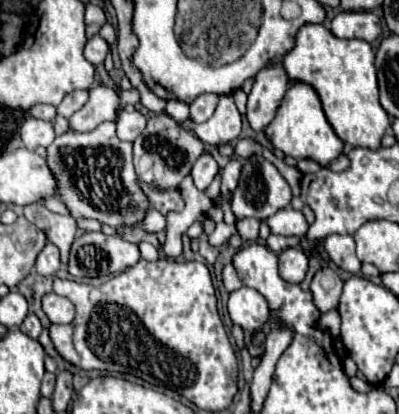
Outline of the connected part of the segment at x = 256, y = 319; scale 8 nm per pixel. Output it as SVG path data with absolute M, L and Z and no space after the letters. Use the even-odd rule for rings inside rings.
M241 286L239 290L229 294L227 310L233 324L241 326L245 332L253 332L261 328L269 316L267 300L249 286Z

